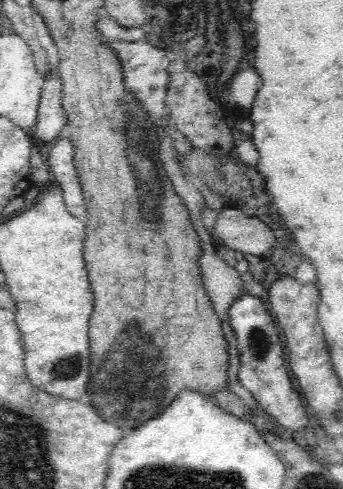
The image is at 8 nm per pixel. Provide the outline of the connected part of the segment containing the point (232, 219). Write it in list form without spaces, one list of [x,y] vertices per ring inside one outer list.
[[[222,208],[215,221],[215,236],[221,238],[225,246],[242,253],[263,257],[263,254],[274,246],[275,238],[272,229],[256,217],[250,217],[240,209]]]

